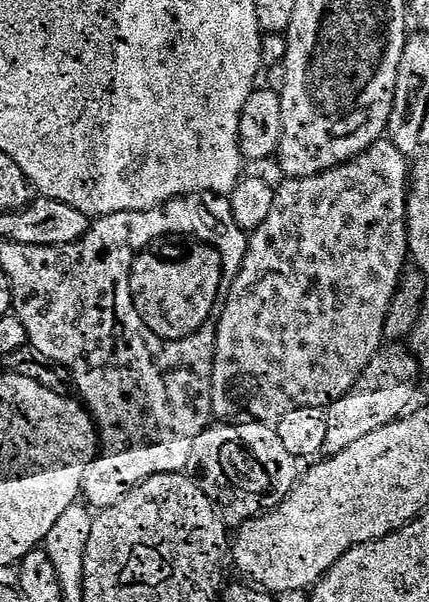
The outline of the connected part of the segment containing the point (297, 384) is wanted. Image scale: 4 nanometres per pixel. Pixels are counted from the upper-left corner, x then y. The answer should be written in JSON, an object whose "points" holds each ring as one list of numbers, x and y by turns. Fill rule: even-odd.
{"points":[[379,139,375,141,370,148,365,149,359,157,354,157,351,161,346,161,342,165,337,165,334,169,325,169,323,173,317,173,311,177,286,179,283,180,284,183,282,186,280,184,277,186,274,194,274,202,272,203,272,211,269,213,268,219,264,219,264,223,260,223,260,227,249,234,242,266,238,269,238,273,234,276,234,280,229,282,227,306,224,307,223,317,219,321,218,335,213,340,214,374,212,375,212,407,214,408,213,416,217,418,219,422,230,423,235,419,253,419,259,423,274,423,284,415,288,415,288,411,296,411,297,409,326,409,342,398,342,396,358,382,360,375,368,367,368,363,378,354,379,349,383,348,384,319,388,315,388,307,392,303,394,293,398,290,398,283,401,281,403,272,408,265,408,238,406,235,406,202,408,200,408,188,406,189,406,161,408,161,407,154,402,153,391,140]]}

